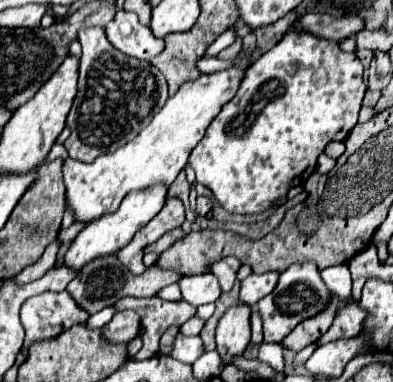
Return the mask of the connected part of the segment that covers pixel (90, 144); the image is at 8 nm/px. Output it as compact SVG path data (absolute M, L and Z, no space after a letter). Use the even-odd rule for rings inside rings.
M80 28L78 40L82 44L78 96L66 120L66 126L70 128L70 138L64 142L64 146L70 158L80 162L94 162L100 154L118 150L122 146L122 140L132 140L154 118L154 108L158 110L168 98L168 86L162 72L156 66L152 66L146 60L130 58L116 50L108 42L104 28ZM92 96L102 98L104 112L96 116L80 114L78 108L82 100Z

